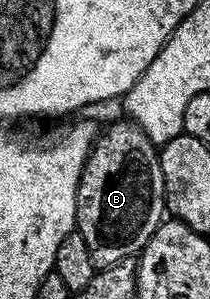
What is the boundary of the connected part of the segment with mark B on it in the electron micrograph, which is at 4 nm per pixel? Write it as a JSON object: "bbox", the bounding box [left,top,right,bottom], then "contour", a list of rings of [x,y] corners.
{"bbox":[76,120,166,267],"contour":[[[123,120],[114,122],[105,133],[103,130],[102,135],[97,136],[78,183],[76,229],[82,239],[86,239],[86,247],[90,247],[90,259],[94,259],[98,267],[135,258],[166,217],[162,167],[157,146],[152,144],[135,121]]]}

